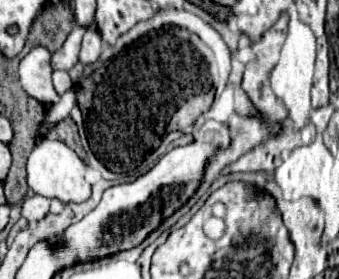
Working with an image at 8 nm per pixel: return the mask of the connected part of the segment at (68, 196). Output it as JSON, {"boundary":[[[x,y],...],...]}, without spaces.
{"boundary":[[[40,139],[28,157],[28,187],[42,197],[60,199],[62,203],[82,203],[90,197],[90,183],[86,181],[84,161],[62,141]]]}

